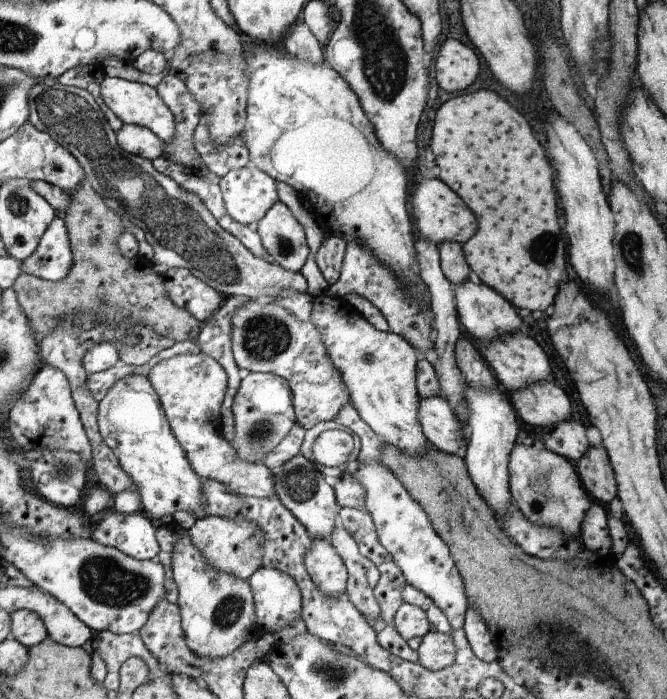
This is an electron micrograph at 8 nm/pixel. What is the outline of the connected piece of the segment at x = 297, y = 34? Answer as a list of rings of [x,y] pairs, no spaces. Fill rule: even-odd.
[[[303,20],[300,24],[294,25],[290,32],[284,34],[284,38],[287,52],[301,61],[310,61],[317,65],[324,60],[319,40]]]

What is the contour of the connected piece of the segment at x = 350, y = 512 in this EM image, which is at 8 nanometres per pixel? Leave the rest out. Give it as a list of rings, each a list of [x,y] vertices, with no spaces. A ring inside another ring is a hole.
[[[342,507],[339,515],[343,527],[356,541],[362,556],[374,562],[376,566],[392,561],[391,554],[380,544],[374,521],[365,508]]]

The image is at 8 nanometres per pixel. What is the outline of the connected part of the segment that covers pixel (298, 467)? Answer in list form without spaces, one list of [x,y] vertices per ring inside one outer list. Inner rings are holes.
[[[301,452],[284,463],[274,475],[275,494],[292,512],[296,520],[306,528],[312,540],[322,539],[330,542],[331,534],[336,528],[336,516],[338,516],[338,500],[331,480],[320,473],[315,462],[308,460]]]

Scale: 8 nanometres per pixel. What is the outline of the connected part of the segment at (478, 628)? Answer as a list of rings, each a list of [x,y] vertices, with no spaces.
[[[472,604],[467,608],[462,629],[478,658],[481,658],[484,662],[497,660],[497,648],[490,637],[489,628],[486,626],[483,616],[472,607]]]

